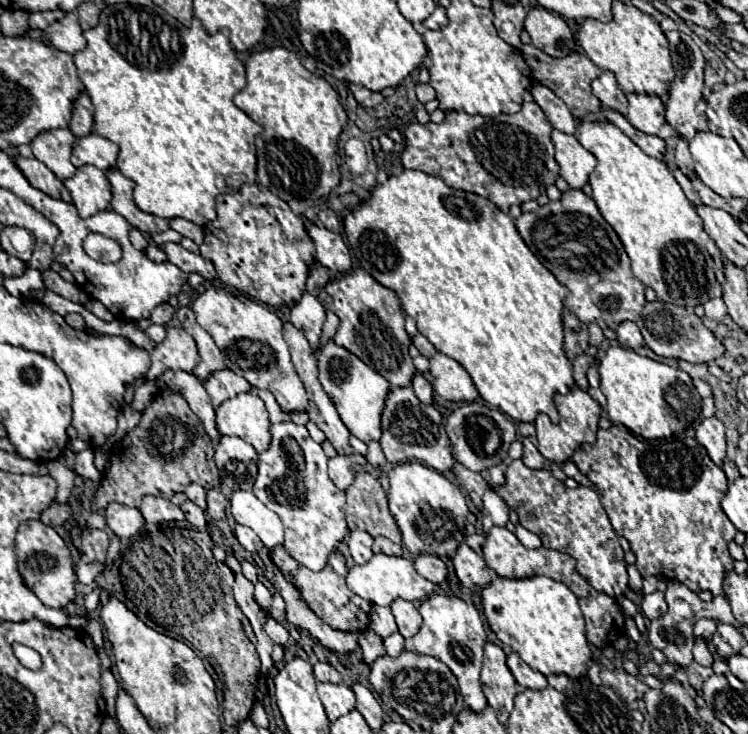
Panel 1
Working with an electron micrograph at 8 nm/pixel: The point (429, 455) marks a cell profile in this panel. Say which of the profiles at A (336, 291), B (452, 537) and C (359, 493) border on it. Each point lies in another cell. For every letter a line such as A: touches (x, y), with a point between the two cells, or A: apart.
A: touches (402, 387)
B: touches (424, 464)
C: apart

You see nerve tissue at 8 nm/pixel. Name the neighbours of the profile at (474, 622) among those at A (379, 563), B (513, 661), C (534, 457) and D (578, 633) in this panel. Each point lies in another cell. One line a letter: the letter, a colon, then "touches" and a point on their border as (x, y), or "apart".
A: touches (427, 597)
B: apart
C: apart
D: touches (483, 616)

